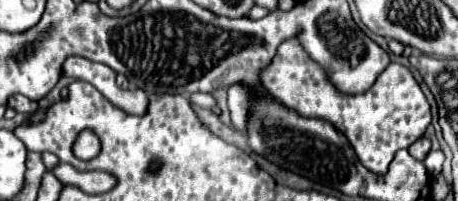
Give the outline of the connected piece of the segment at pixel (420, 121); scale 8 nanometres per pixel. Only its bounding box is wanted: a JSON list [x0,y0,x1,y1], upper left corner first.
[261,41,431,174]

